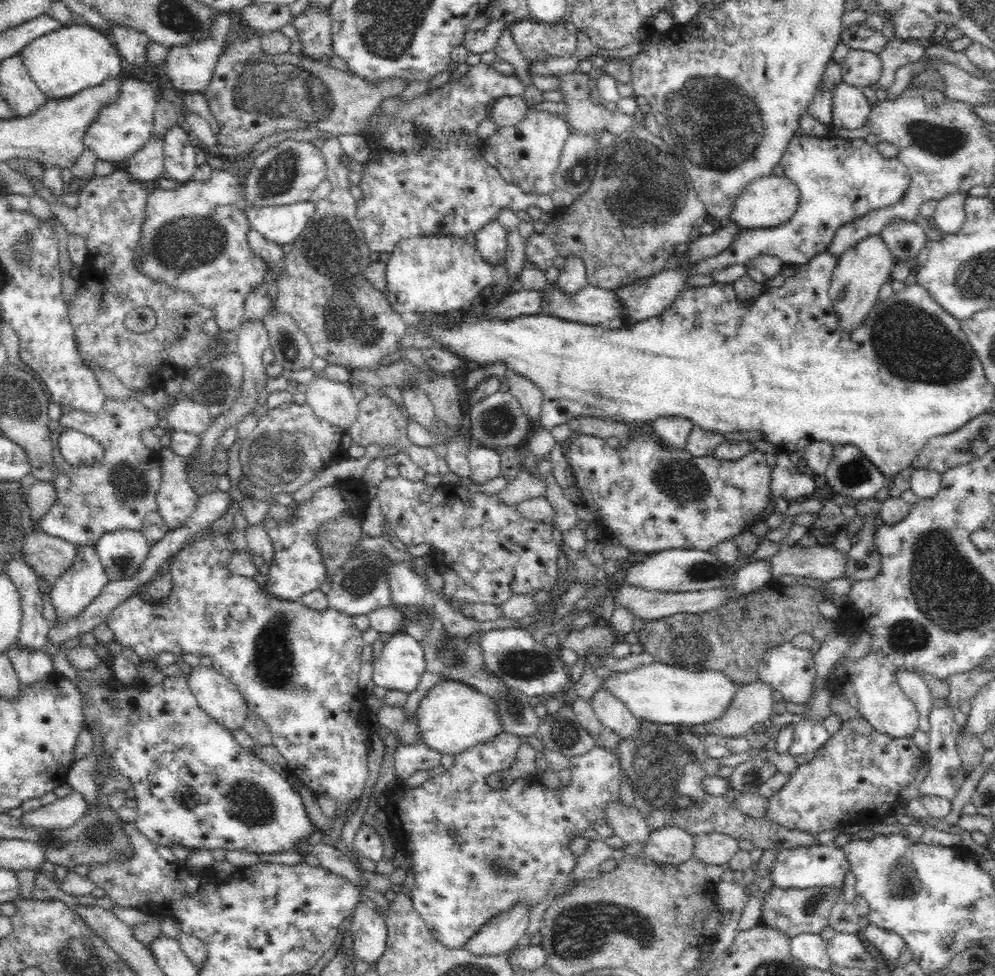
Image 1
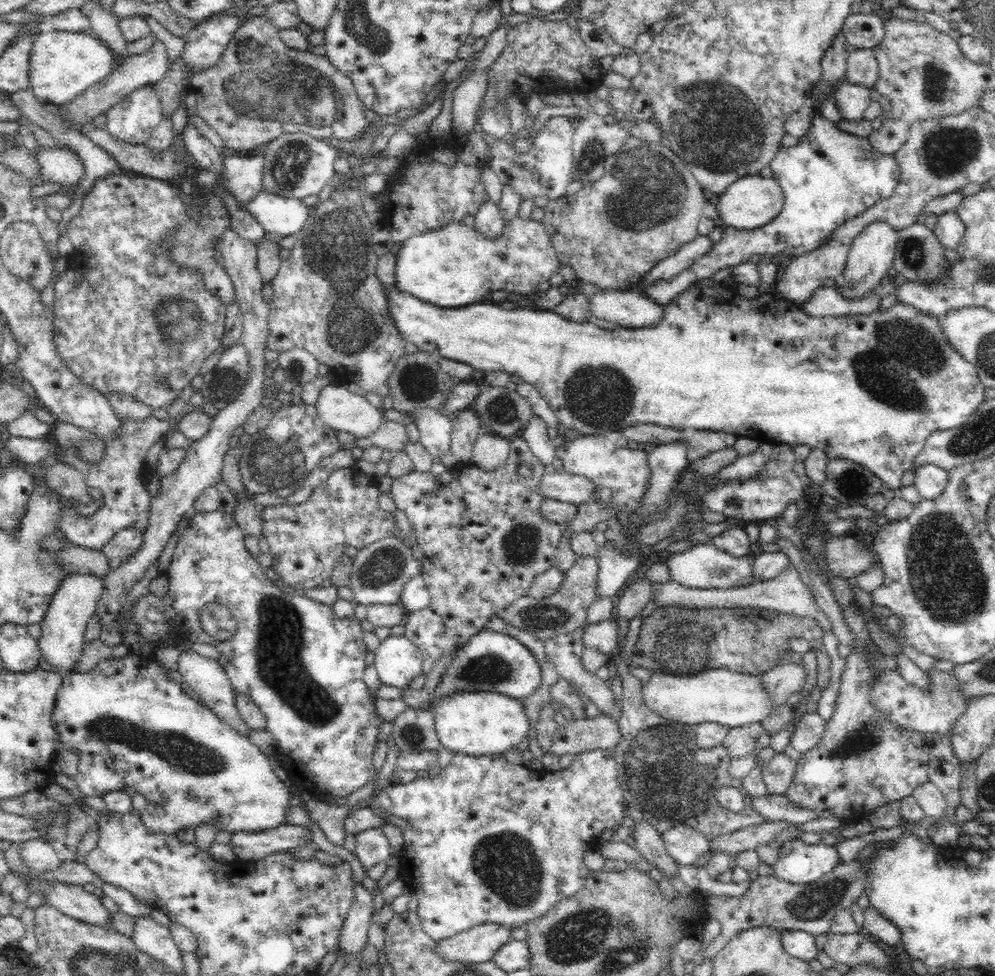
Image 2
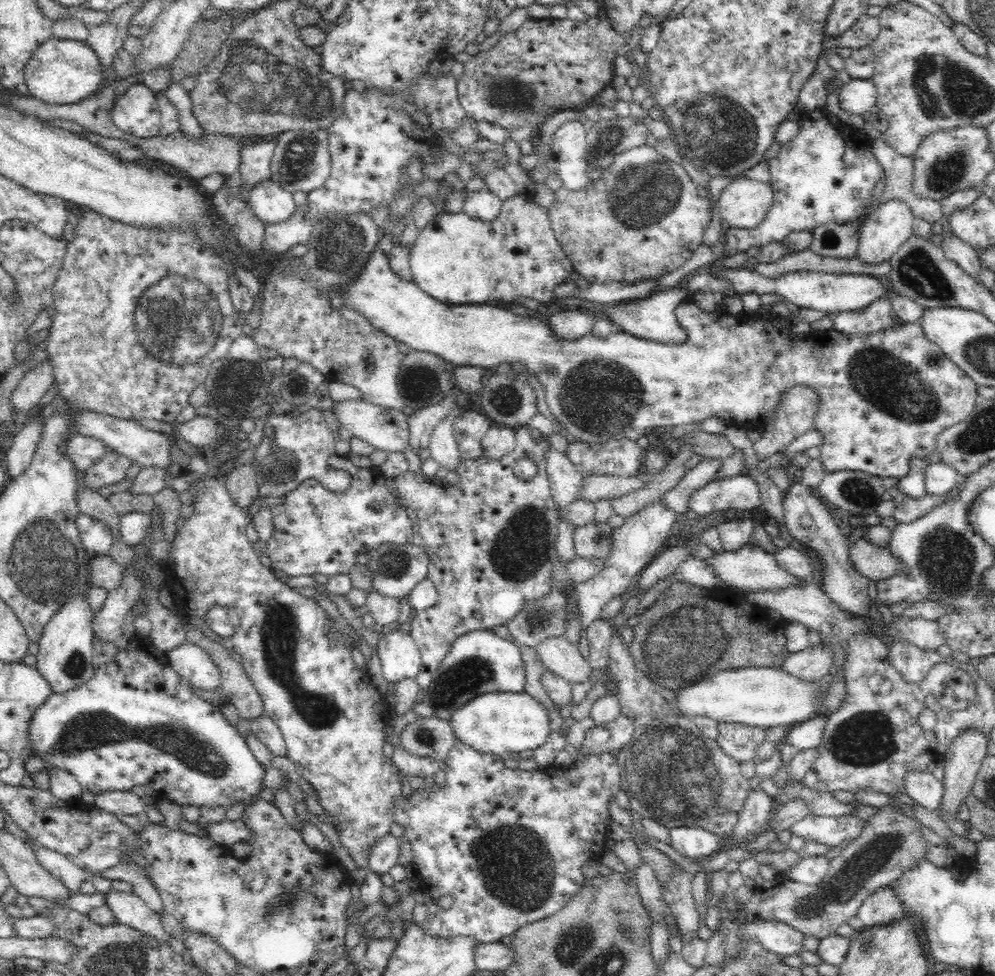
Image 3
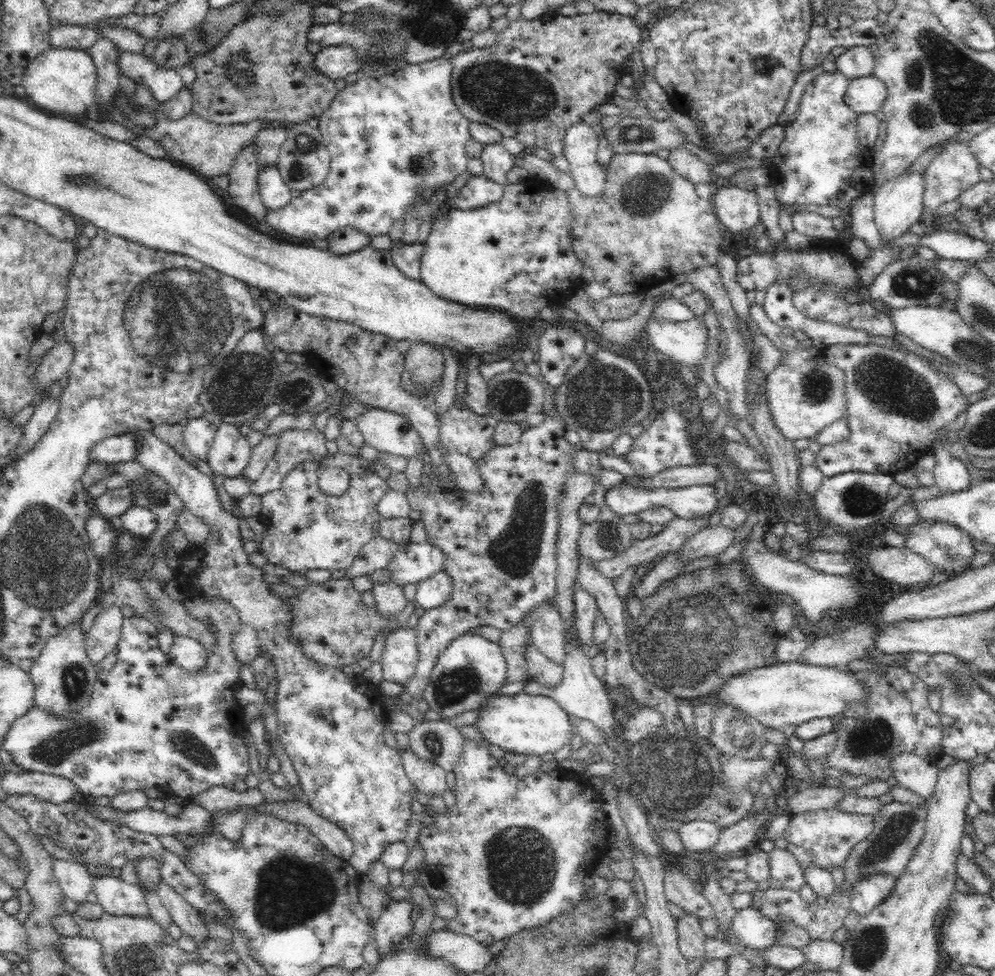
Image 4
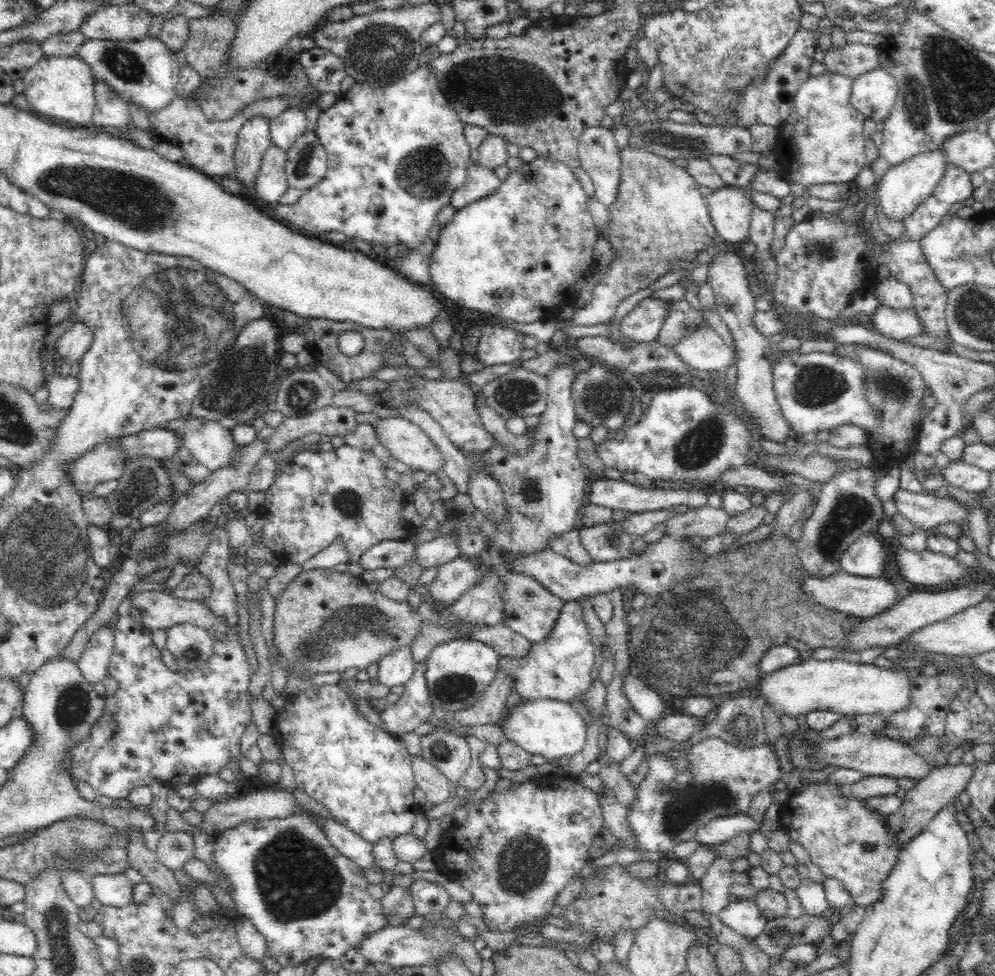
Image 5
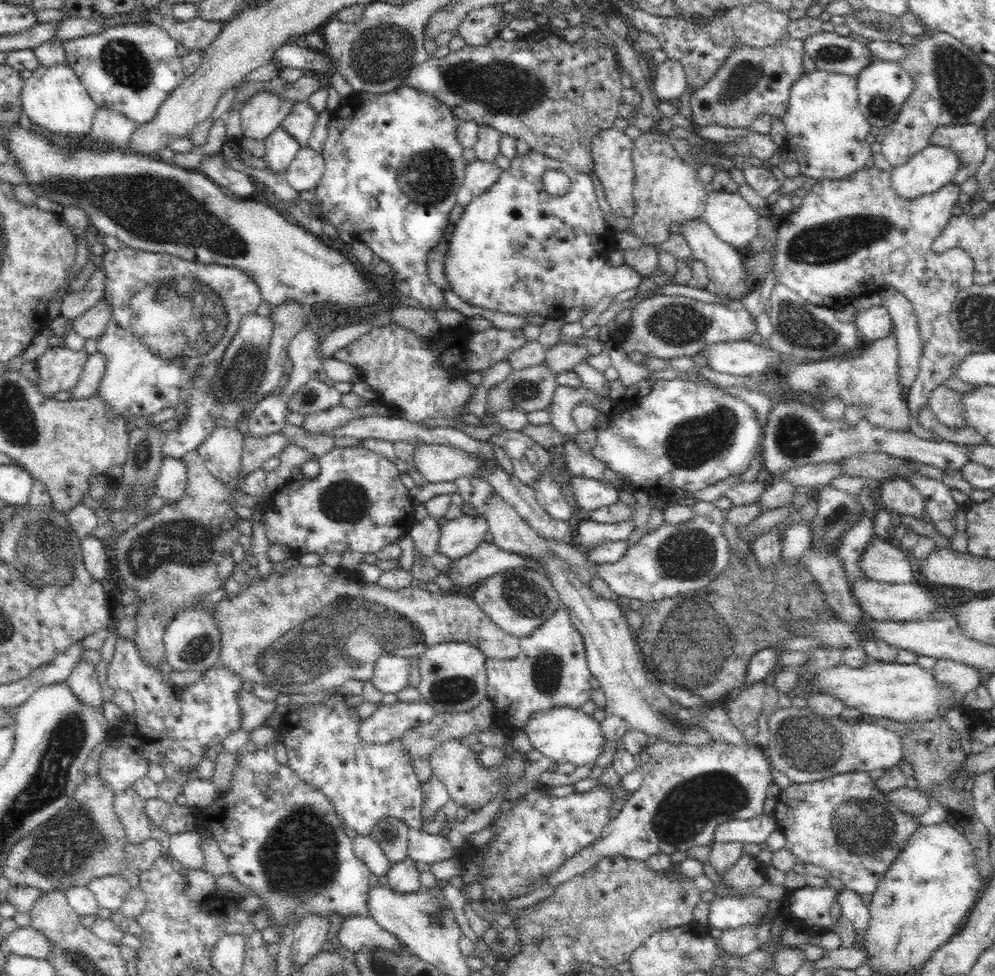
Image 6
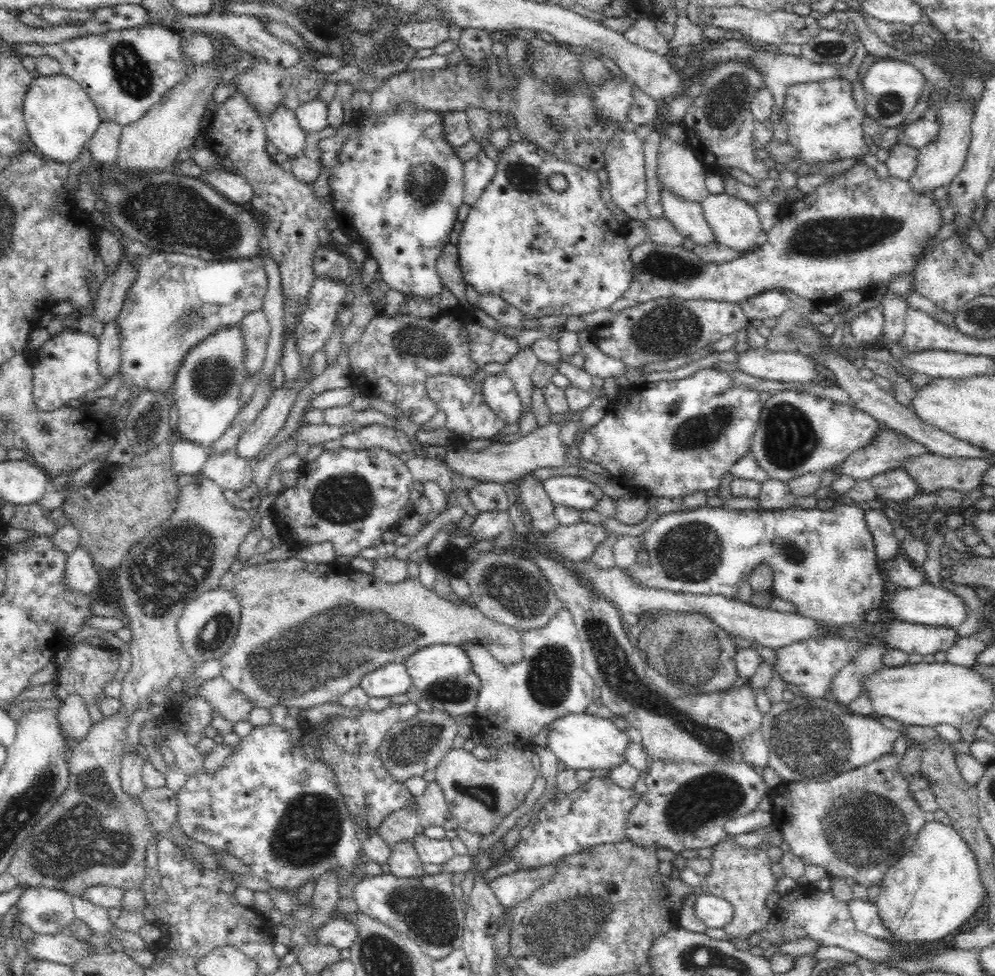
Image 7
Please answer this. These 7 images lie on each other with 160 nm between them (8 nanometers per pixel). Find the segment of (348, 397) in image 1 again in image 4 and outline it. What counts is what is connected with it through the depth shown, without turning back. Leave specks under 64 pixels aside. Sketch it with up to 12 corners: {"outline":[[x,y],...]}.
{"outline":[[368,409],[355,419],[365,442],[422,459],[428,448],[400,414]]}

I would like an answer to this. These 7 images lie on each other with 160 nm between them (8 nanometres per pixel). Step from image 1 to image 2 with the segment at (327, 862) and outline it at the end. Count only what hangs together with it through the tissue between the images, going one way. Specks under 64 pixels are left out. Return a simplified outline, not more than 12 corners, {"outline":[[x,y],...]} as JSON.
{"outline":[[284,823],[236,830],[228,844],[239,861],[312,844],[311,830]]}

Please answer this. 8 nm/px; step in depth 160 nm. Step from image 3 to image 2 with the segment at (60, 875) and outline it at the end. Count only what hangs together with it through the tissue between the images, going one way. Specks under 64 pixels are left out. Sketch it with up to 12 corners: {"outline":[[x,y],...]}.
{"outline":[[48,841],[21,843],[20,861],[38,873],[63,859]]}

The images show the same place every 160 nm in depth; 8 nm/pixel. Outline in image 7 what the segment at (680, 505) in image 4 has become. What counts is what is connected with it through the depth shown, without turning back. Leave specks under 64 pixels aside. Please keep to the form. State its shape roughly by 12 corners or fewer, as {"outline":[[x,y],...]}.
{"outline":[[580,476],[544,482],[555,506],[587,511],[602,488]]}

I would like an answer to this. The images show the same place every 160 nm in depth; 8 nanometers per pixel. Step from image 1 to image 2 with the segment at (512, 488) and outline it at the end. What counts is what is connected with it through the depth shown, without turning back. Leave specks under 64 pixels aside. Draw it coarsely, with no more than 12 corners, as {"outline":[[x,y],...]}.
{"outline":[[545,467],[546,499],[581,505],[595,498],[585,476]]}

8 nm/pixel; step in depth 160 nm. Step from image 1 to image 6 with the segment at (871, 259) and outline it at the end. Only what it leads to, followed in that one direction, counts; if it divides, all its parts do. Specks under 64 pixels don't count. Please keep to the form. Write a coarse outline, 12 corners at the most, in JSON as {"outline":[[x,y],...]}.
{"outline":[[929,145],[892,169],[892,187],[914,198],[951,185],[962,164]]}

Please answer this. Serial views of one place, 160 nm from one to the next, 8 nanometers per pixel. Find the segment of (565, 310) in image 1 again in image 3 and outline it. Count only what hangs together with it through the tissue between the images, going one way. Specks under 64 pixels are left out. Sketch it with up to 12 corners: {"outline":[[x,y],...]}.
{"outline":[[685,290],[609,306],[614,324],[638,338],[687,341],[674,308]]}

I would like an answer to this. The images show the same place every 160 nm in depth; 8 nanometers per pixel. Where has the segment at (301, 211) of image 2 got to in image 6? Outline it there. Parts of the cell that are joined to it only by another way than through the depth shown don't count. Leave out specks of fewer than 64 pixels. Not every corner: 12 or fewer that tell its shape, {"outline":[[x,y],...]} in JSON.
{"outline":[[281,124],[268,134],[268,170],[285,174],[302,148]]}

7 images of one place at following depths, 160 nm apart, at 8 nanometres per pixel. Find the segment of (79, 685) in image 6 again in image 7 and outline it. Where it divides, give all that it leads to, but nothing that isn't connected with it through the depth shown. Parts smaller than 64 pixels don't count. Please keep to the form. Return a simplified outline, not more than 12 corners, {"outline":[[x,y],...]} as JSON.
{"outline":[[70,694],[58,714],[67,751],[86,736],[92,724],[84,700]]}

